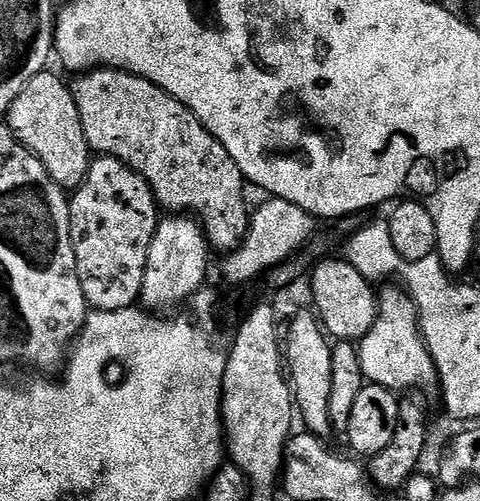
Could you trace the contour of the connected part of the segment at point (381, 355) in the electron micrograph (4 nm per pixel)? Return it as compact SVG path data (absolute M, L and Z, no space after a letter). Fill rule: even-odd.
M386 284L377 298L377 318L359 342L359 363L363 367L366 382L381 385L384 389L433 389L439 385L437 368L429 354L429 348L421 337L421 325L417 321L417 308L404 288Z

